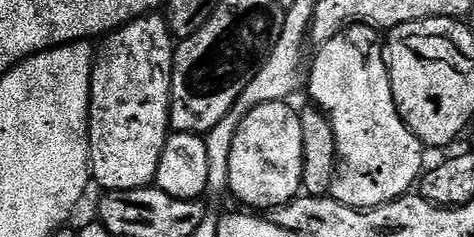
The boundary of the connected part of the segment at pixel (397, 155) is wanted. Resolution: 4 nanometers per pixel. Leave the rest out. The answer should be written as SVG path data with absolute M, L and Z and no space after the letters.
M353 24L349 26L348 29L341 30L340 33L335 34L332 38L327 38L325 42L319 43L317 50L320 51L317 52L316 59L312 62L312 71L310 71L309 74L307 71L306 74L306 90L308 86L308 94L312 97L309 99L327 116L332 125L334 140L336 141L336 171L332 177L332 193L330 197L355 210L369 210L375 206L381 206L387 202L392 202L396 198L401 198L401 196L409 193L409 191L417 185L418 179L425 169L424 153L426 153L426 147L423 142L419 142L419 140L412 135L408 125L400 119L400 113L394 104L394 96L390 88L390 76L388 75L388 69L384 63L384 47L381 39L379 37L376 39L376 37L378 37L377 31L371 26Z

